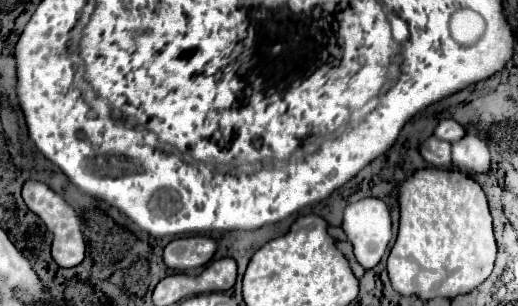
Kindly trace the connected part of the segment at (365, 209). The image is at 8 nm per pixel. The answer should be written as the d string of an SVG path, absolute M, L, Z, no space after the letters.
M362 198L344 210L342 230L354 246L356 260L368 270L386 252L392 238L392 218L384 200Z

